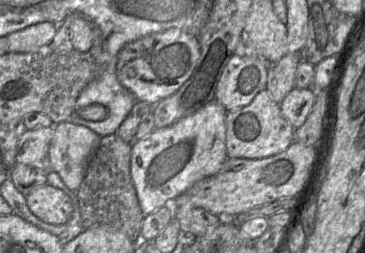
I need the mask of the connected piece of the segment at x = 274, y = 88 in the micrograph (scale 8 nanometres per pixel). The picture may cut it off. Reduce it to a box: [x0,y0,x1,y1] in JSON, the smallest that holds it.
[266,54,300,104]

